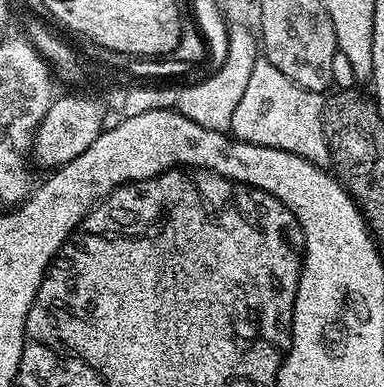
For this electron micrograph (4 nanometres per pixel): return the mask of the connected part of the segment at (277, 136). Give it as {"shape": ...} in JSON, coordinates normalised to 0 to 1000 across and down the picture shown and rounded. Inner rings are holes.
{"shape":[[[672,155],[638,225],[635,248],[604,295],[596,344],[630,367],[729,382],[826,429],[857,432],[854,362],[844,362],[839,328],[841,261],[836,240],[797,235],[701,160]]]}

